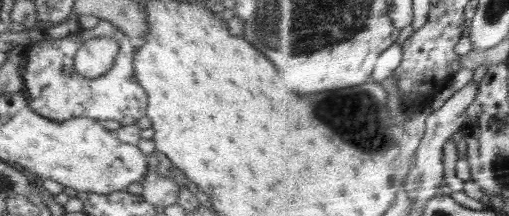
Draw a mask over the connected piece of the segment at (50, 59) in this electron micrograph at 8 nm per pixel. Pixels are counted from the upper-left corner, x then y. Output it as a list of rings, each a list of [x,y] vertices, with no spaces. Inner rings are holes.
[[[100,19],[96,28],[79,29],[64,39],[44,38],[34,43],[27,49],[21,72],[28,107],[56,122],[84,116],[96,121],[118,121],[121,126],[136,124],[138,119],[146,115],[147,106],[146,92],[135,78],[133,61],[136,50],[130,38],[105,19]],[[98,37],[116,40],[120,51],[114,65],[104,75],[90,79],[76,71],[74,56],[82,44]]]

